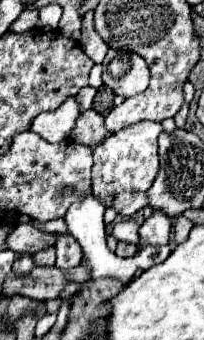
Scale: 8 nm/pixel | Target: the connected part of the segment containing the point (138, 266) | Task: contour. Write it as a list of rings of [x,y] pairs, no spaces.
[[[88,195],[82,201],[82,207],[70,207],[66,213],[66,223],[68,223],[68,231],[70,235],[80,243],[84,259],[92,265],[92,279],[100,279],[100,277],[114,277],[120,281],[130,281],[136,271],[146,271],[152,265],[158,265],[162,261],[168,259],[168,255],[172,253],[170,245],[150,245],[150,247],[142,247],[134,257],[118,257],[116,253],[112,253],[106,245],[106,225],[104,225],[104,211],[106,207],[102,207],[102,203],[94,197]]]

